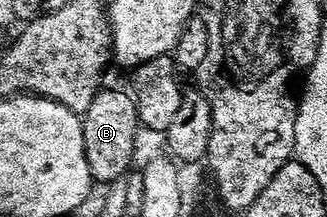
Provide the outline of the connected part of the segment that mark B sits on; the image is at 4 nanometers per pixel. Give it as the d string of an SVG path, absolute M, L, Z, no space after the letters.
M102 88L97 95L87 104L85 113L80 115L83 128L83 152L87 156L87 168L91 172L94 183L106 184L122 177L130 169L129 161L133 158L133 141L137 138L139 123L137 121L137 109L133 103L132 93L121 90L108 90Z

